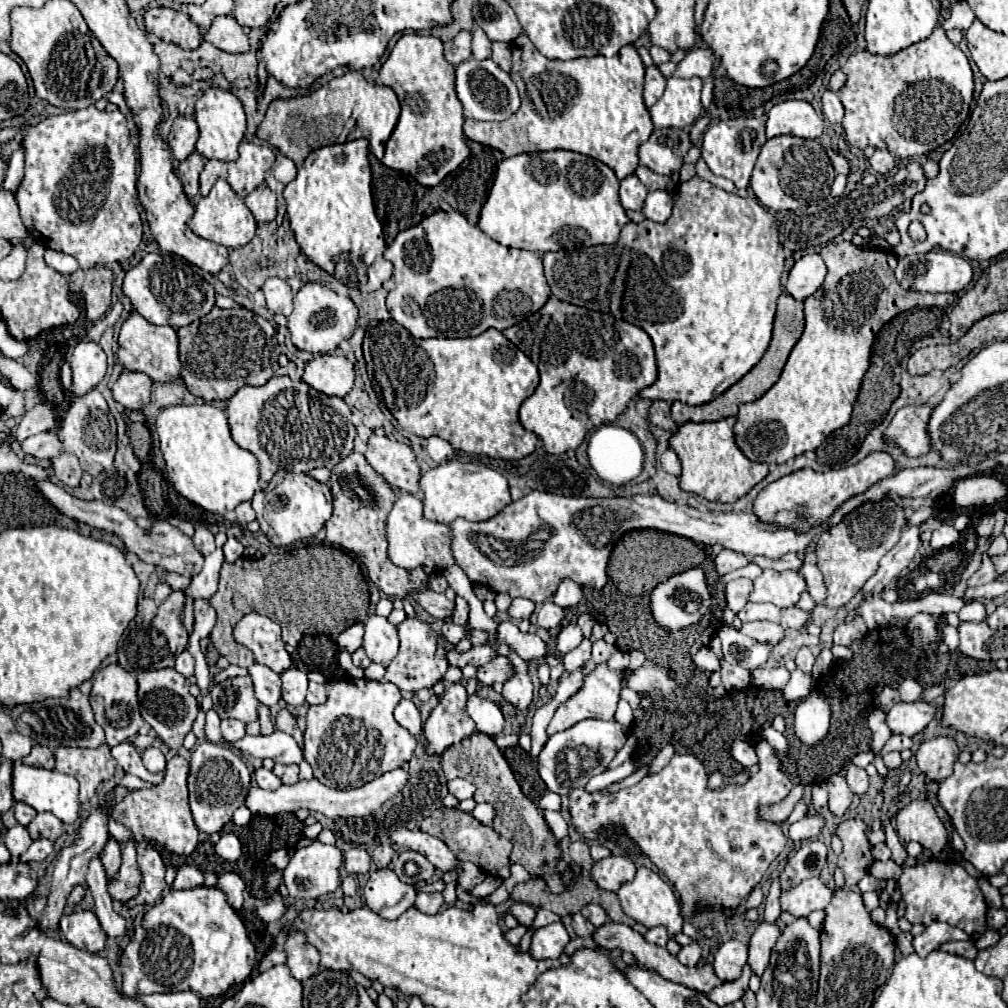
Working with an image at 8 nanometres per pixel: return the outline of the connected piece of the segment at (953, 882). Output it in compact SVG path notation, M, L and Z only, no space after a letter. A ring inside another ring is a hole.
M930 859L924 865L908 867L908 869L904 869L902 877L898 879L898 887L900 887L902 899L906 903L904 917L912 925L914 923L930 925L932 921L944 921L944 923L950 923L950 925L962 929L968 937L972 937L972 931L976 935L984 935L988 929L988 923L986 923L988 905L984 901L980 885L958 863Z

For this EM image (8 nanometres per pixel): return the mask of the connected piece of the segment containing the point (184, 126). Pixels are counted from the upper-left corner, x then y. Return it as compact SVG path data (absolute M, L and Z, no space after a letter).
M178 115L174 119L172 131L168 135L168 145L172 149L174 159L184 161L194 151L196 141L198 141L198 125L196 125L194 117Z

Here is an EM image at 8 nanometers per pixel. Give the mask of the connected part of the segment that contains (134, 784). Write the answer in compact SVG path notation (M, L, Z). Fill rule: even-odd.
M126 774L118 784L119 787L124 787L129 790L151 787L151 785L151 783L130 774Z

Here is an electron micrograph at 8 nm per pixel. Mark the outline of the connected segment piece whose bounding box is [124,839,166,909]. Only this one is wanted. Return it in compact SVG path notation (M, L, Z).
M150 839L138 841L136 851L138 851L138 869L142 873L142 881L140 881L140 891L136 893L136 897L124 903L128 909L136 905L158 903L166 889L166 883L164 883L166 867L162 863L160 853L150 845Z

